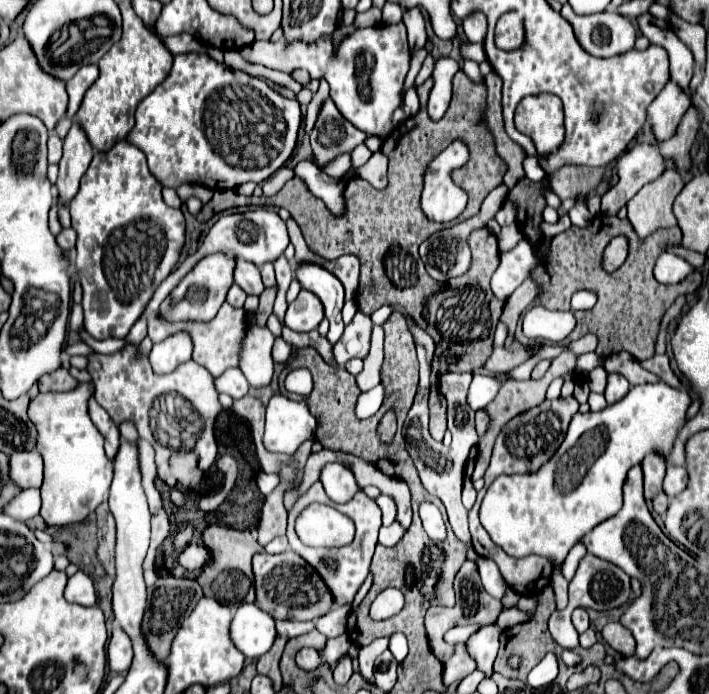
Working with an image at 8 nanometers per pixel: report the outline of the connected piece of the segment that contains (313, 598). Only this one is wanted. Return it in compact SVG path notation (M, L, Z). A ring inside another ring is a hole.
M256 554L252 558L254 572L254 588L256 588L256 606L268 612L274 620L316 620L332 608L330 592L326 592L326 584L322 578L296 554Z

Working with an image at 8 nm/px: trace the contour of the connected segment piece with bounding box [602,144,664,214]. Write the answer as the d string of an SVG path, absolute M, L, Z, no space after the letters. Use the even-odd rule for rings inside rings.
M636 144L616 162L618 184L602 196L602 212L616 214L646 184L664 172L664 158L656 146Z

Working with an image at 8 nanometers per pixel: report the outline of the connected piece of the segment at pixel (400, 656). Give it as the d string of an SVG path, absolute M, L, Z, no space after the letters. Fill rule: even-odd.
M400 634L392 636L392 638L390 638L390 646L388 646L388 650L394 654L394 658L396 658L398 662L402 662L402 660L406 658L406 654L408 654L408 644L406 644L406 638L402 638Z

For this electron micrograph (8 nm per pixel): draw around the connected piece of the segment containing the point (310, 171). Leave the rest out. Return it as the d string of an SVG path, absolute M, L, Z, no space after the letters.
M302 160L294 168L294 172L302 180L306 180L310 192L314 196L318 196L334 216L344 214L344 210L346 210L346 198L344 198L346 182L344 180L334 180L334 178L326 176L316 166L312 166L312 162L308 162L308 160Z

